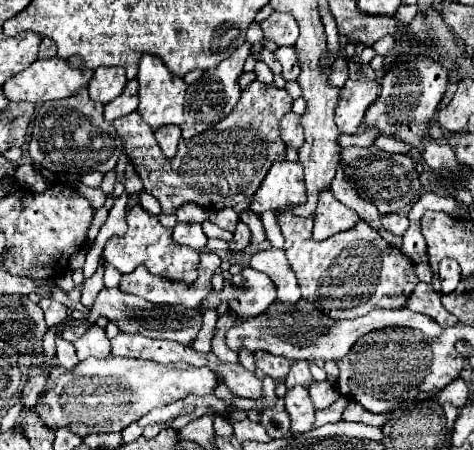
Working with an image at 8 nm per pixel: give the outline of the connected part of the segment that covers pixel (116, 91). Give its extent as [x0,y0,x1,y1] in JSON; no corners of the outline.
[88,67,128,103]

